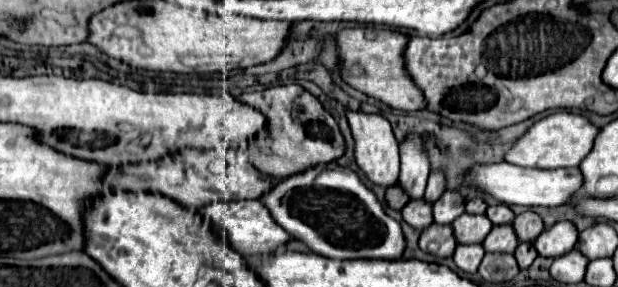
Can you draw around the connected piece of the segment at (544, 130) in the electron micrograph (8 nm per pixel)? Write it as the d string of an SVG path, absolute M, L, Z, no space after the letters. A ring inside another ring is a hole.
M559 111L535 121L505 153L505 161L519 167L537 167L537 169L559 169L559 167L577 167L581 159L591 151L595 133L599 129L589 123L585 117Z

